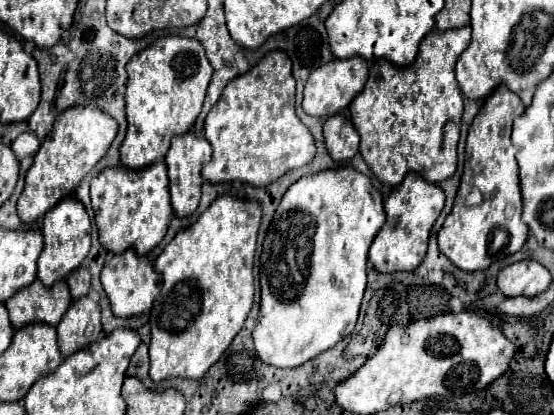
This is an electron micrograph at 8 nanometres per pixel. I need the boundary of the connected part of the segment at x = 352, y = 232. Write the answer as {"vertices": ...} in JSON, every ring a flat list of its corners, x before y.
{"vertices":[[337,167,337,169,327,169,327,171,319,171,313,175,305,175,299,181,295,181,287,193,283,195,273,221,267,229,265,241,263,241,263,251,261,251,261,271,259,271,259,281,261,281,261,305,259,305,259,321,253,329,253,343,255,343,255,351,259,355,259,359,267,365,273,367,281,367,281,369,293,369,303,365,305,361,321,355,323,351,331,349,337,341,345,339,347,335,353,333,357,317,359,317,359,307,363,301,363,291,365,291,365,271,367,271,367,251,377,235,377,231,383,227,385,223,385,211,383,211,383,199,379,195,379,191,371,185,371,179,351,167]]}

